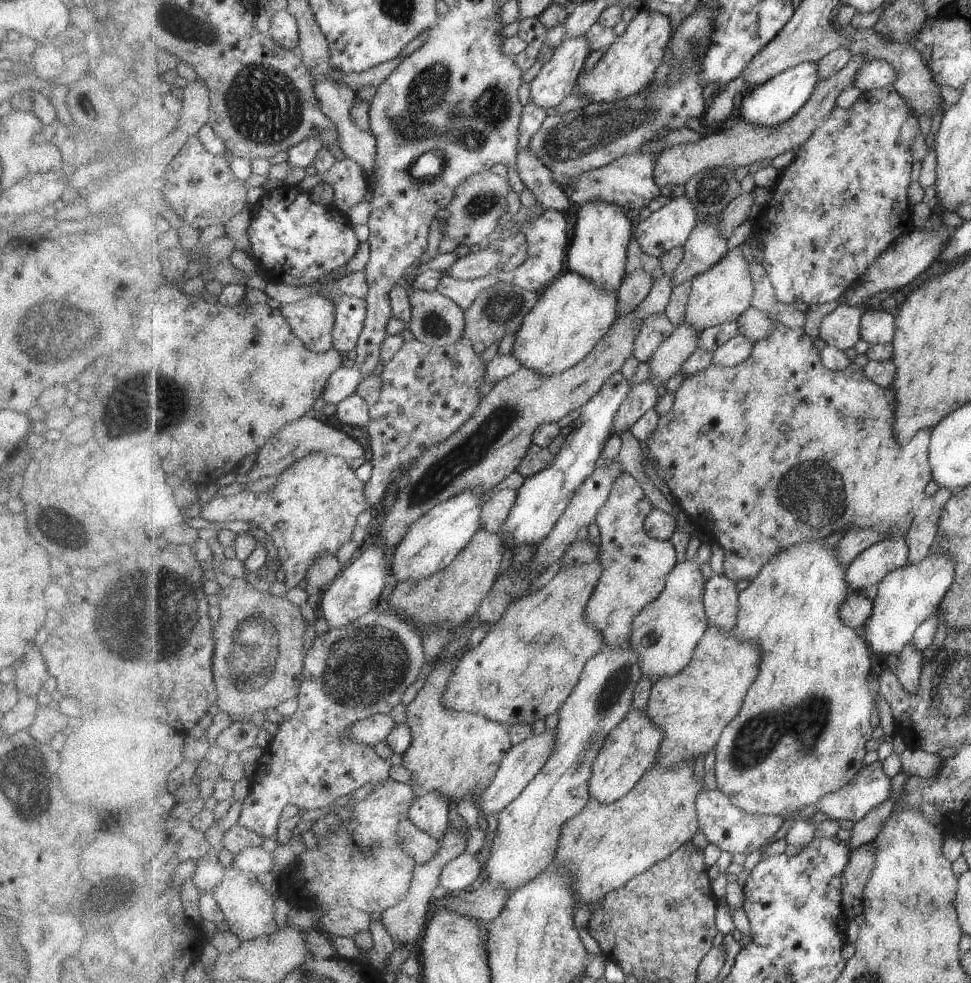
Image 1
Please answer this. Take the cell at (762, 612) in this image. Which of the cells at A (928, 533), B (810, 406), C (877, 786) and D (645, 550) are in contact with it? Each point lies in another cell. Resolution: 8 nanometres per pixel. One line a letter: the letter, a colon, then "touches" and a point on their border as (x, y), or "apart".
A: apart
B: touches (784, 550)
C: touches (830, 793)
D: apart

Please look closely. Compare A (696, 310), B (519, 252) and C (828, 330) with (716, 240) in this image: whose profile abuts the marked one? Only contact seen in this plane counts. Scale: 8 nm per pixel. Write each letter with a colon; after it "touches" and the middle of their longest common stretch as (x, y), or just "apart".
A: touches (711, 267)
B: apart
C: apart

